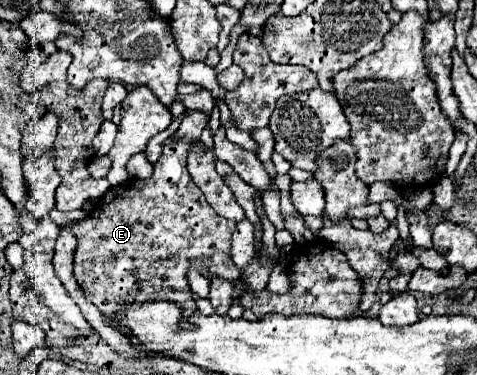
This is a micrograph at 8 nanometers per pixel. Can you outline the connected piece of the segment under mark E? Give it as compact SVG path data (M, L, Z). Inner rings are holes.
M187 110L177 132L163 146L163 156L153 168L153 176L147 180L131 180L131 186L119 186L119 196L115 200L99 202L85 220L77 222L71 230L77 238L75 250L75 280L83 288L87 300L91 300L105 318L113 318L119 310L117 300L127 298L131 302L147 302L147 300L171 300L183 308L183 316L189 318L197 306L191 298L191 290L187 284L187 270L209 268L213 278L236 280L240 269L231 262L231 236L235 232L235 222L221 218L207 204L203 192L195 186L187 172L187 156L191 144L199 142L201 132L209 122L209 114L199 110Z

